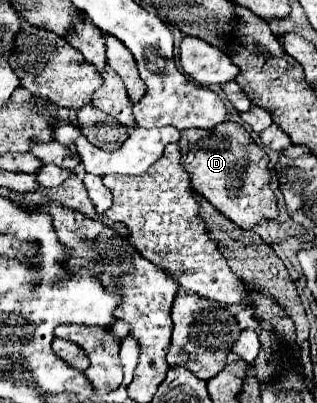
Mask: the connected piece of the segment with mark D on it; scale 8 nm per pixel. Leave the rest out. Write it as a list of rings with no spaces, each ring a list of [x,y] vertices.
[[[223,122],[213,130],[183,130],[179,148],[181,166],[189,172],[193,190],[239,228],[253,230],[261,220],[277,218],[277,200],[269,186],[269,156],[241,124]]]

